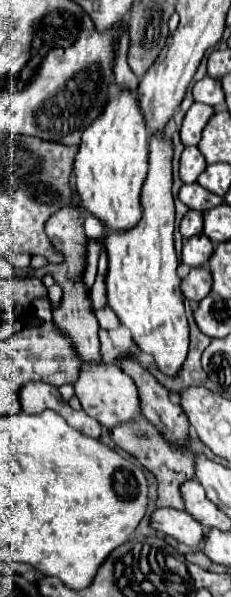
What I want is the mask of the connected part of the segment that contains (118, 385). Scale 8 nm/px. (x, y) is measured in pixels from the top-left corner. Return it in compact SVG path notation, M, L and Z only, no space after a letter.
M83 364L79 380L73 386L75 386L75 396L79 398L83 410L105 428L113 428L117 424L131 422L141 414L141 400L139 400L135 382L129 374L125 374L117 366Z

